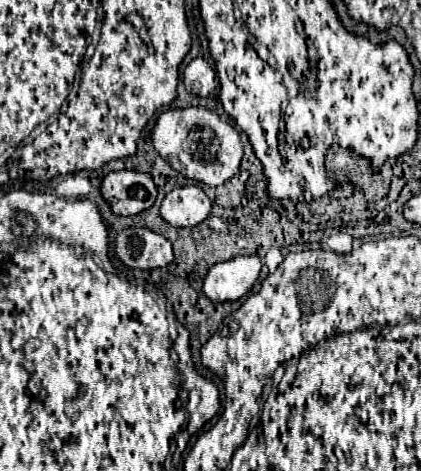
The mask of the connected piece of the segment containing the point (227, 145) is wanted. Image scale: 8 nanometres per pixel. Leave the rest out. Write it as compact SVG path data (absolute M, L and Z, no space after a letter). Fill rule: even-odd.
M191 106L191 108L171 108L171 110L163 112L155 122L155 128L151 132L151 140L153 140L155 150L161 154L163 160L167 160L171 164L173 170L177 170L179 174L183 174L187 178L199 180L207 186L221 186L225 180L235 176L239 172L239 164L241 164L241 158L243 158L243 144L241 144L237 130L229 122L223 122L215 112L205 110L205 108L195 108L195 106ZM193 128L211 128L211 130L205 130L203 138L195 140L195 144L201 144L201 146L213 144L213 142L219 146L211 154L211 158L205 158L203 152L199 152L199 150L191 152L191 140L189 140L191 136L189 134L191 134Z

